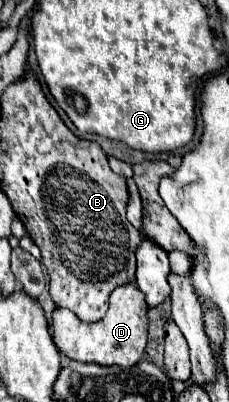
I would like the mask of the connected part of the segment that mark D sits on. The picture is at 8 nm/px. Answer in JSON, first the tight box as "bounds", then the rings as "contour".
{"bounds":[52,284,148,366],"contour":[[[134,284],[118,286],[110,294],[110,308],[106,316],[98,322],[80,322],[80,318],[72,316],[70,310],[56,308],[54,310],[54,326],[52,336],[60,354],[76,362],[100,364],[100,366],[134,366],[146,352],[148,340],[148,306],[144,306],[144,294],[136,290]]]}

